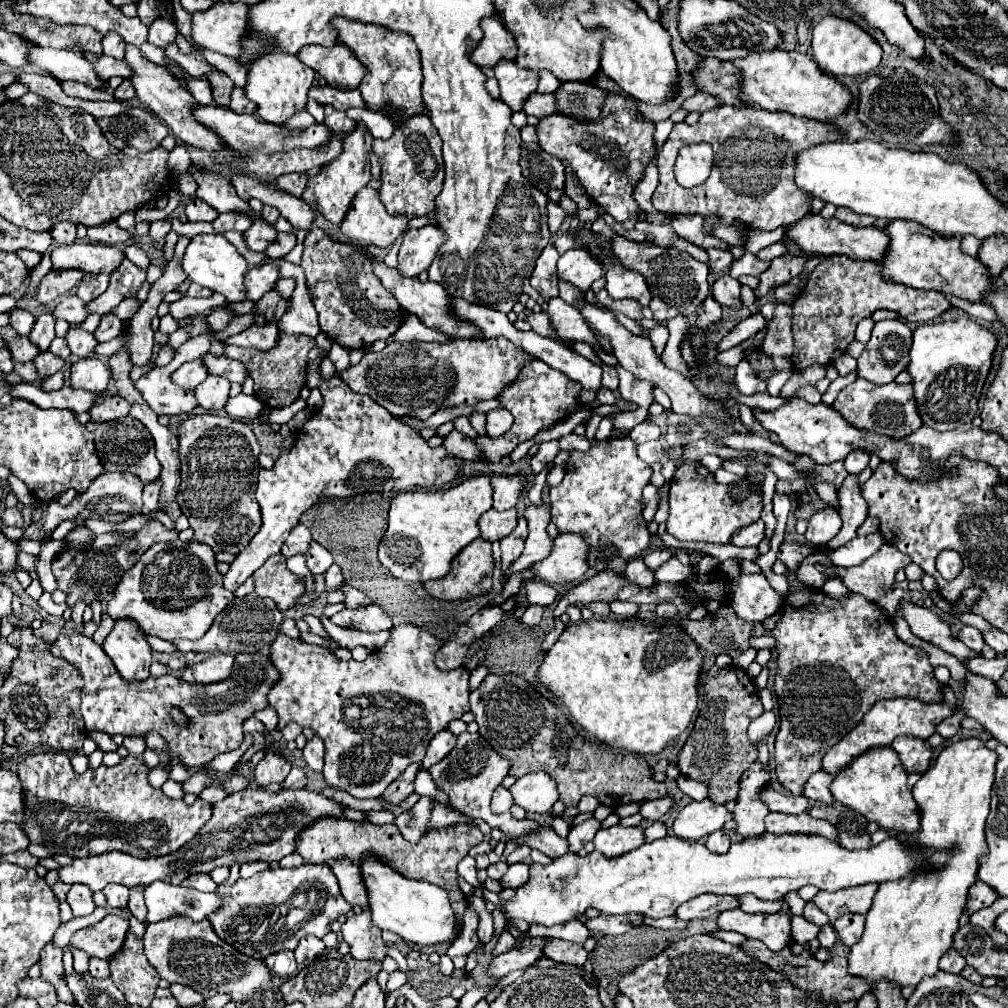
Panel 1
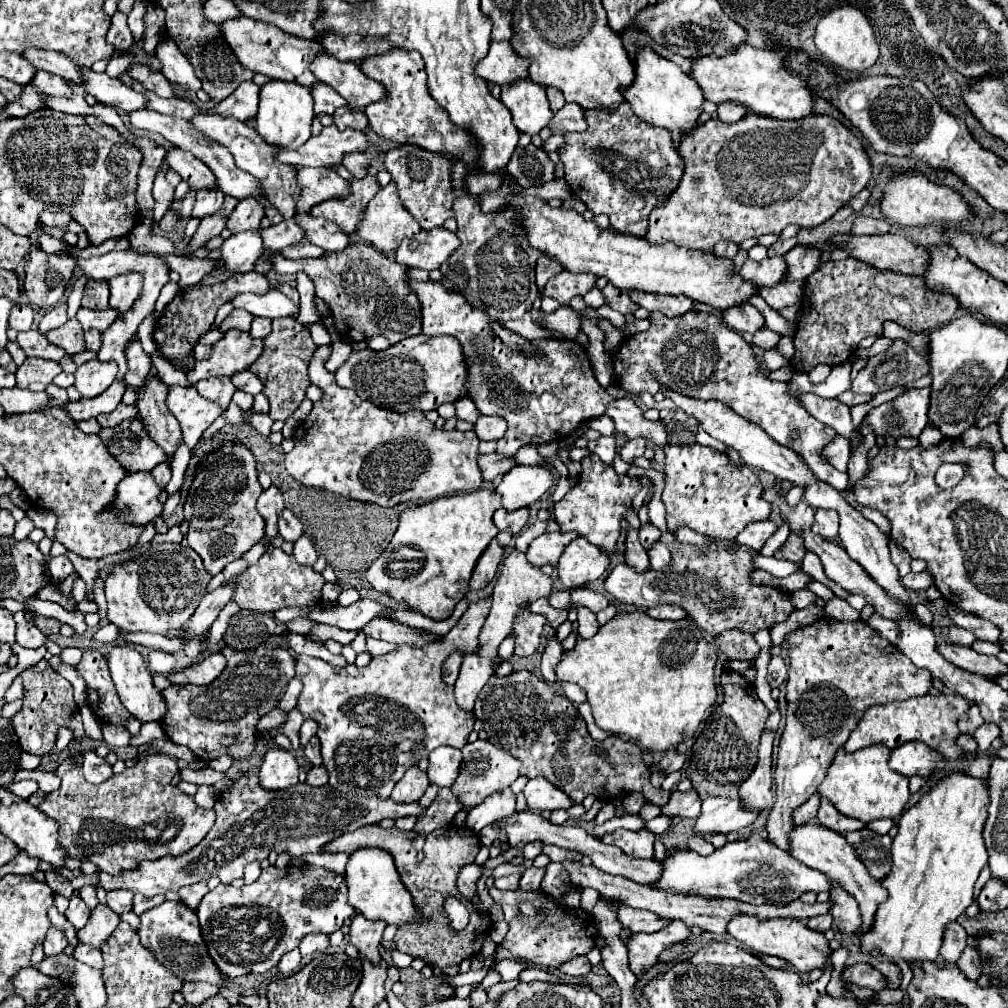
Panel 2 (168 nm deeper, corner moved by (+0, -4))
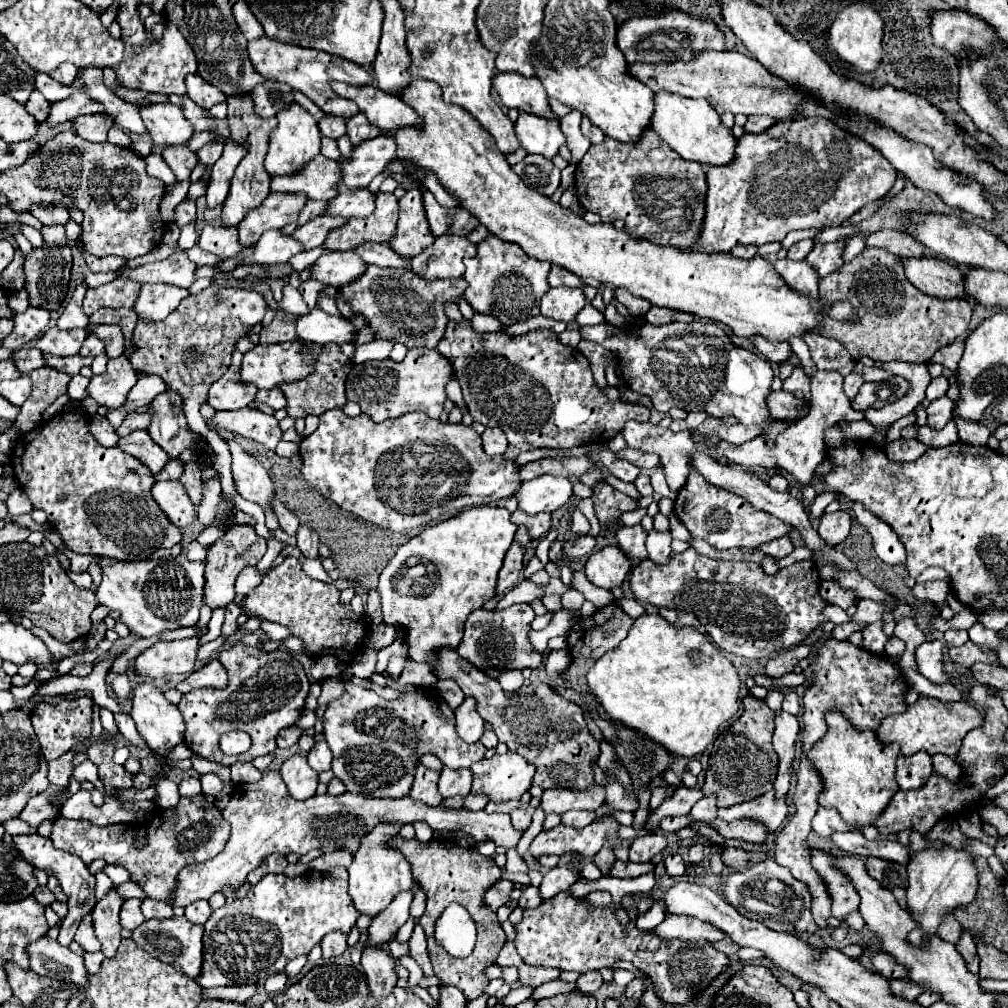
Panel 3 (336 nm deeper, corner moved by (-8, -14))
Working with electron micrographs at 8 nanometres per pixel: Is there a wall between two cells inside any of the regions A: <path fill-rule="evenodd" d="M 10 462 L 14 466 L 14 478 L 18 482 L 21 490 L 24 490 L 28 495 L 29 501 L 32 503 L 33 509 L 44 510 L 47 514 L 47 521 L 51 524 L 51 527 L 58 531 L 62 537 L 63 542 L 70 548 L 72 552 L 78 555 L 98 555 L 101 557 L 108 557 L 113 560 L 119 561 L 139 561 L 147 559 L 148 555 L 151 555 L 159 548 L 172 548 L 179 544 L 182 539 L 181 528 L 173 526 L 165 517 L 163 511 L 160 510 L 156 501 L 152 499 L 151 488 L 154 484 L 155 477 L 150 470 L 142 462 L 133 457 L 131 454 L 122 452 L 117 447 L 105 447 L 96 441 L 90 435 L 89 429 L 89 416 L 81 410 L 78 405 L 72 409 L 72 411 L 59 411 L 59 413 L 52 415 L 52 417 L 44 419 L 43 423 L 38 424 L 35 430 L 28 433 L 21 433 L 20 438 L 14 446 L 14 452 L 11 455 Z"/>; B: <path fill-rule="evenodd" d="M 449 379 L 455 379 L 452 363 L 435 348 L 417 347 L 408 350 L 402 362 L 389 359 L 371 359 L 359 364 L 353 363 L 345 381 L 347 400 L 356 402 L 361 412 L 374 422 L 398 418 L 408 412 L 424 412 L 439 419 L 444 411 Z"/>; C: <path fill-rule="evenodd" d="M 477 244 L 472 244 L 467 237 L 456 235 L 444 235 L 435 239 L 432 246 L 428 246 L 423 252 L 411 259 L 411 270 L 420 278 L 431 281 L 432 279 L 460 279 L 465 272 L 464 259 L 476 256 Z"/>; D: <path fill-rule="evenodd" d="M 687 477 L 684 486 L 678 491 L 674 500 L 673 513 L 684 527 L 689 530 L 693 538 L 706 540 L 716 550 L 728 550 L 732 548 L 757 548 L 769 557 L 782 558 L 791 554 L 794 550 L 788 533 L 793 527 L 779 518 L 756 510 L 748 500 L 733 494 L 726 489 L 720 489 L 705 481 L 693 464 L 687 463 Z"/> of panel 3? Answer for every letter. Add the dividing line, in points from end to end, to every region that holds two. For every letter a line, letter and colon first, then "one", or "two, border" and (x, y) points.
A: one
B: one
C: one
D: two, border (787, 535), (774, 537), (762, 543), (758, 548)

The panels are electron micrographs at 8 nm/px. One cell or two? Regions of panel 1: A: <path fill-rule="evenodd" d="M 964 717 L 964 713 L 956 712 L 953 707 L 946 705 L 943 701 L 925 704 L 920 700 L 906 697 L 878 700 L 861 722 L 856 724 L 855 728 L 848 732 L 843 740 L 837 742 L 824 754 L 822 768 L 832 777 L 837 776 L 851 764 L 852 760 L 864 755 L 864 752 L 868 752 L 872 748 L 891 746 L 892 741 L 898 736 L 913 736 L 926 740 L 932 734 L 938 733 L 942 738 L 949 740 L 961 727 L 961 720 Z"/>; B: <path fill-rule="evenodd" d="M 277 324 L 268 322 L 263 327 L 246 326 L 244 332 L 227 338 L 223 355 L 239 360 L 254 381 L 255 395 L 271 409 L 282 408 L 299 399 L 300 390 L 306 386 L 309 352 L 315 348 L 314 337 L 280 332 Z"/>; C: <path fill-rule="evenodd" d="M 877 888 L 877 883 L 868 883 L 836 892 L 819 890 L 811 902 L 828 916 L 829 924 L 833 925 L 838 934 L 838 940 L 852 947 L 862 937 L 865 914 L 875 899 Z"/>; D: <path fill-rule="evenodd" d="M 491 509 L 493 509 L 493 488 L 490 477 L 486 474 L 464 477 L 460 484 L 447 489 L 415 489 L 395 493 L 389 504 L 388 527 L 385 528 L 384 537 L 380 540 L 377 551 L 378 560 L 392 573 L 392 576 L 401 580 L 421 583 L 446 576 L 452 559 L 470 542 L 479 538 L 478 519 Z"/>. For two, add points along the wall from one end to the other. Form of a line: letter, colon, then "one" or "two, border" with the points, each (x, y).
A: two, border (954, 710), (935, 727), (935, 732)
B: two, border (282, 332), (279, 335), (278, 343), (265, 351), (226, 342)
C: two, border (864, 915), (844, 914), (833, 925)
D: one

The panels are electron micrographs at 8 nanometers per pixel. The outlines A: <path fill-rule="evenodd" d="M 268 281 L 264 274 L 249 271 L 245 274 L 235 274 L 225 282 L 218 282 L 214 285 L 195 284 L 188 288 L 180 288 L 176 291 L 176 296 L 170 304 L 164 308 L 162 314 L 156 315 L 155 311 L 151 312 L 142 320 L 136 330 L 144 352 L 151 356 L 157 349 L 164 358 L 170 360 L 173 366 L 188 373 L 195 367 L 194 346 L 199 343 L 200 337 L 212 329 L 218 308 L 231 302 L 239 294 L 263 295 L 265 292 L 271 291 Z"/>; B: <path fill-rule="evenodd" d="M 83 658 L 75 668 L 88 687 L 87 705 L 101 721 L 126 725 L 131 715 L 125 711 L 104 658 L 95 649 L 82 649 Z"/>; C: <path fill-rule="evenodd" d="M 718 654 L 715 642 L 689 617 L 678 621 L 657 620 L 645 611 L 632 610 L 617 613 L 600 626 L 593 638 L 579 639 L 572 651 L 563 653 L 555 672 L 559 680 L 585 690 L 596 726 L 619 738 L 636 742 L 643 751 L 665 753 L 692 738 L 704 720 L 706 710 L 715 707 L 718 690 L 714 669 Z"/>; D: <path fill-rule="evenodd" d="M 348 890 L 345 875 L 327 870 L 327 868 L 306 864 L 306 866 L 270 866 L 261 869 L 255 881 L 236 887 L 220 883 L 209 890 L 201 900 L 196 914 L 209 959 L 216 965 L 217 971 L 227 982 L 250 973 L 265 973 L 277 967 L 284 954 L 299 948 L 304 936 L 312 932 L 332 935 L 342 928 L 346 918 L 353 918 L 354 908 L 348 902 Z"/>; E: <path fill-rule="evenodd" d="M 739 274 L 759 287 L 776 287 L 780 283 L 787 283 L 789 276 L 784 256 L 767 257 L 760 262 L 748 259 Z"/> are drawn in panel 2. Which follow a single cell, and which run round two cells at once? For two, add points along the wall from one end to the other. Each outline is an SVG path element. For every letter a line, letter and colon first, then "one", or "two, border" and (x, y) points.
A: two, border (157, 315), (152, 334), (157, 349)
B: one
C: one
D: one
E: one

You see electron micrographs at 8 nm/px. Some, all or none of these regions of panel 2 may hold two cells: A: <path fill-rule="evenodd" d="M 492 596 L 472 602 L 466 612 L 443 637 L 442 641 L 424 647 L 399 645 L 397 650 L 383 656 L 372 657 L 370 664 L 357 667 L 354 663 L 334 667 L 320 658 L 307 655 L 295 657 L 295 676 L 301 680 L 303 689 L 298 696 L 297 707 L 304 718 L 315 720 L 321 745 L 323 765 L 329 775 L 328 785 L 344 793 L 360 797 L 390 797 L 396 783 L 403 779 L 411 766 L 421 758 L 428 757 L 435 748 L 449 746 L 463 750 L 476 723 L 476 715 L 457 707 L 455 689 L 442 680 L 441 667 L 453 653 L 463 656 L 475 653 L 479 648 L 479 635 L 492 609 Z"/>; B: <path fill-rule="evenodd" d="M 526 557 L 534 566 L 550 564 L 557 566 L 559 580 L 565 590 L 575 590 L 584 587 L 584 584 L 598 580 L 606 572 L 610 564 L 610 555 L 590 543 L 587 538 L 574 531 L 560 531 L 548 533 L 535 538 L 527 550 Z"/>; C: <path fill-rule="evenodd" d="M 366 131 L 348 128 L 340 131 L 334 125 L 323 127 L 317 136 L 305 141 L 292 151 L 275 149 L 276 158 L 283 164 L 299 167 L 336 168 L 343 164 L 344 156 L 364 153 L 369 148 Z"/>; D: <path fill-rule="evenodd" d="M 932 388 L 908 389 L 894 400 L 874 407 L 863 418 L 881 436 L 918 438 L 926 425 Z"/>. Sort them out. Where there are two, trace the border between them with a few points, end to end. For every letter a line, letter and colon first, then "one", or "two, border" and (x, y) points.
A: one
B: two, border (579, 536), (563, 550), (557, 565)
C: one
D: one

